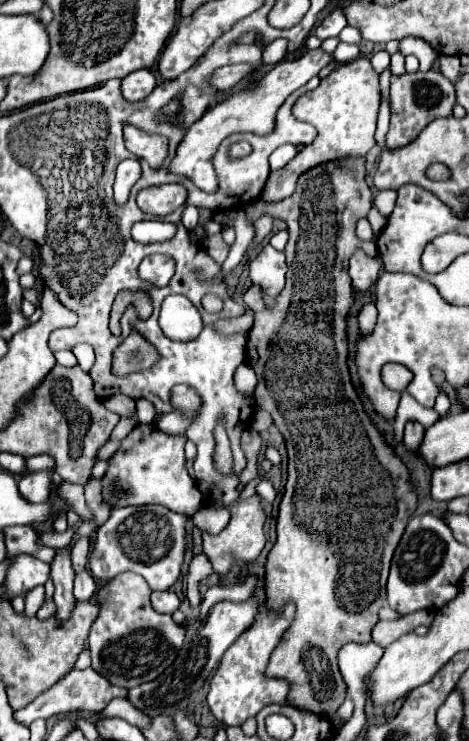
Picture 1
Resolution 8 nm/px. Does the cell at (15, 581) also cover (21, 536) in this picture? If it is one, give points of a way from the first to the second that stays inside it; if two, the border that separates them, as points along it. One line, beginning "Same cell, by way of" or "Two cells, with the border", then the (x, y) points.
Two cells, with the border (12, 558), (18, 556), (19, 554), (30, 554), (31, 556), (37, 557), (38, 559), (44, 560), (45, 562), (48, 562), (50, 564)

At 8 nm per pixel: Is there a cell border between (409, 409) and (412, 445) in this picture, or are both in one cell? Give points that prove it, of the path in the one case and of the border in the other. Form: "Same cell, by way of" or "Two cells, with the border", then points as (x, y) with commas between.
Two cells, with the border (403, 443), (404, 429), (408, 421), (418, 422), (419, 424), (422, 424), (426, 429)

